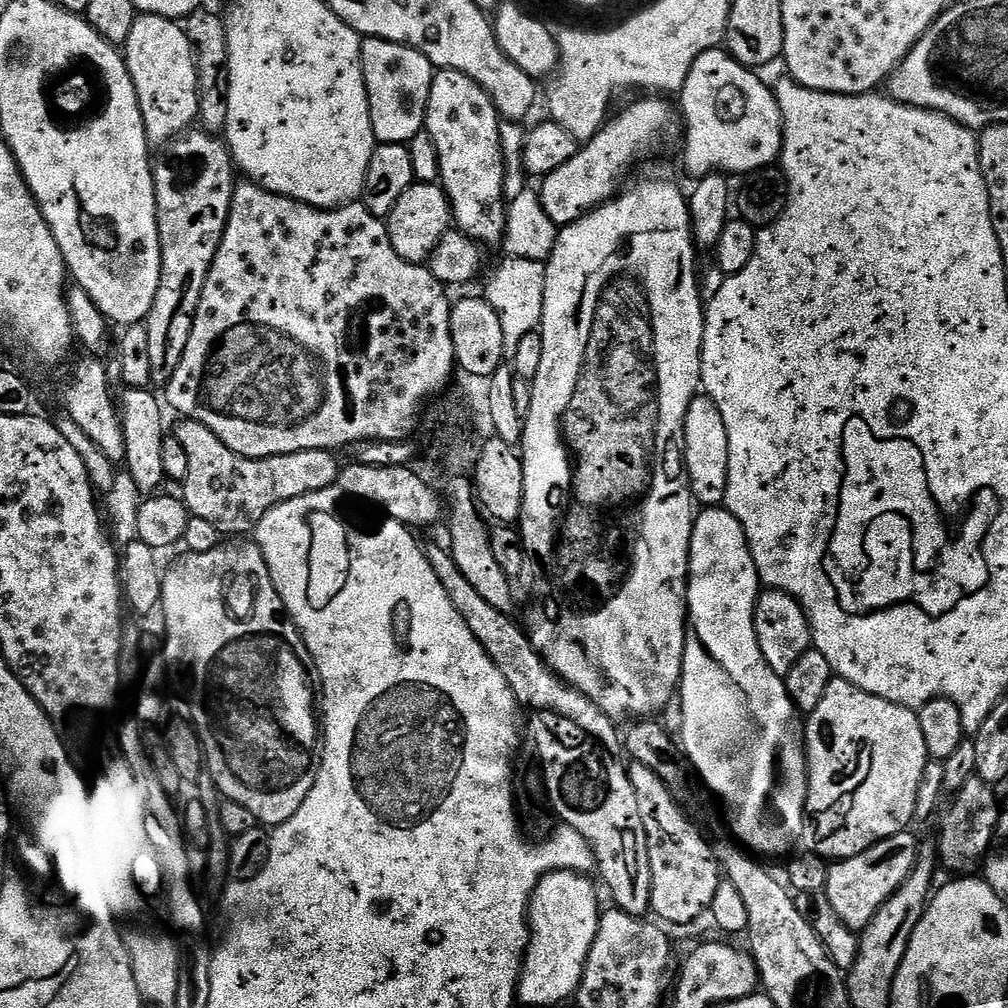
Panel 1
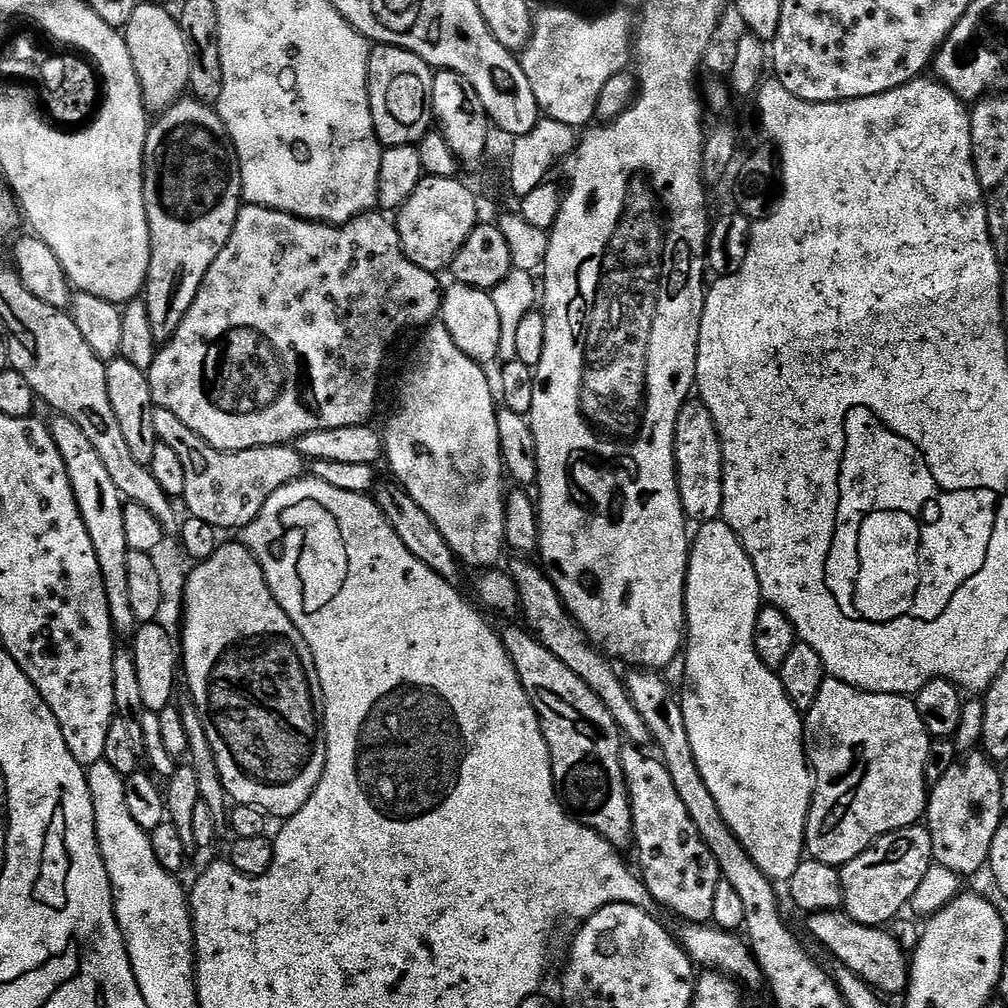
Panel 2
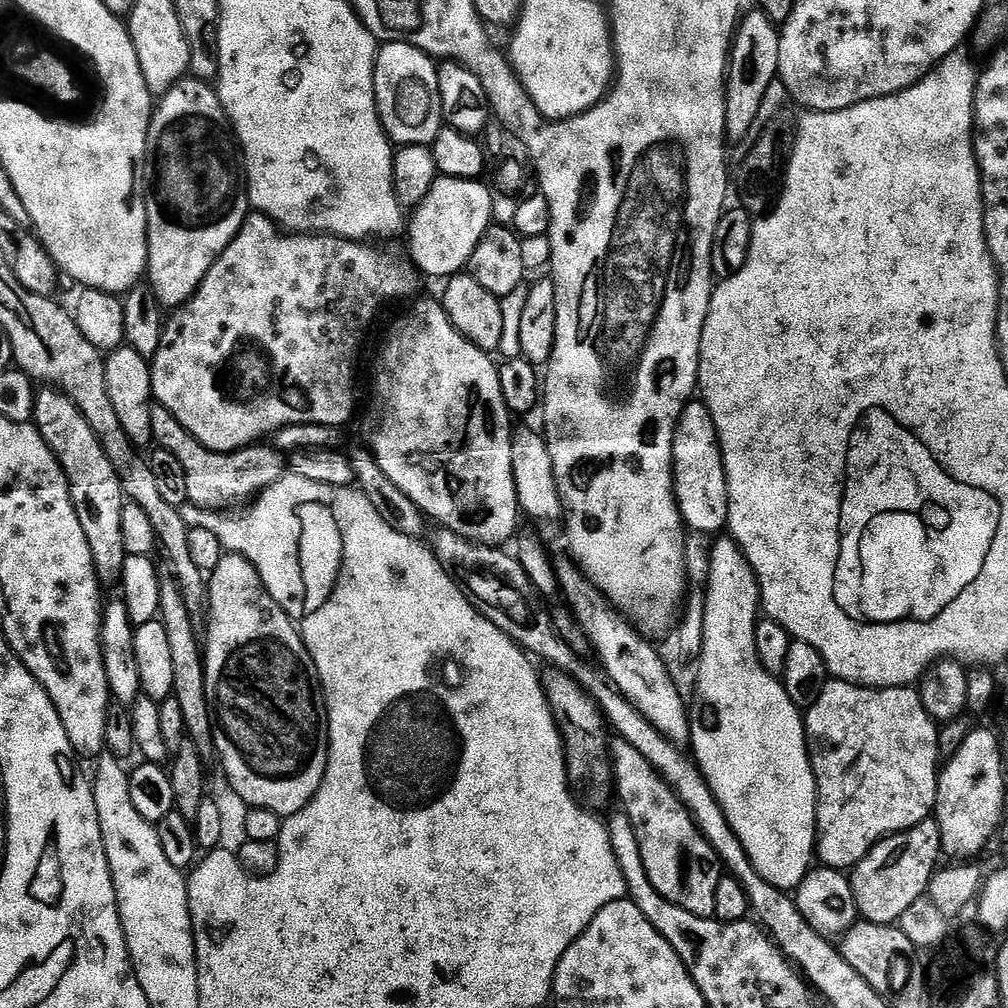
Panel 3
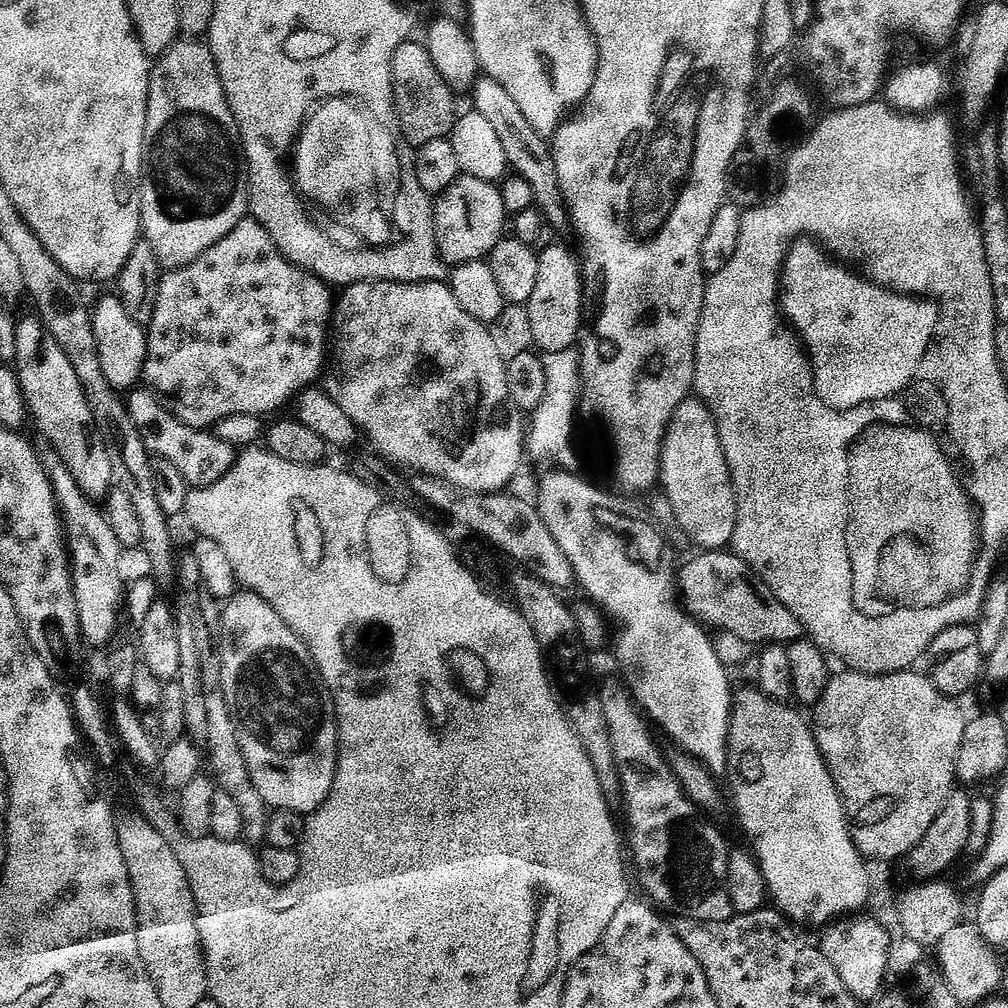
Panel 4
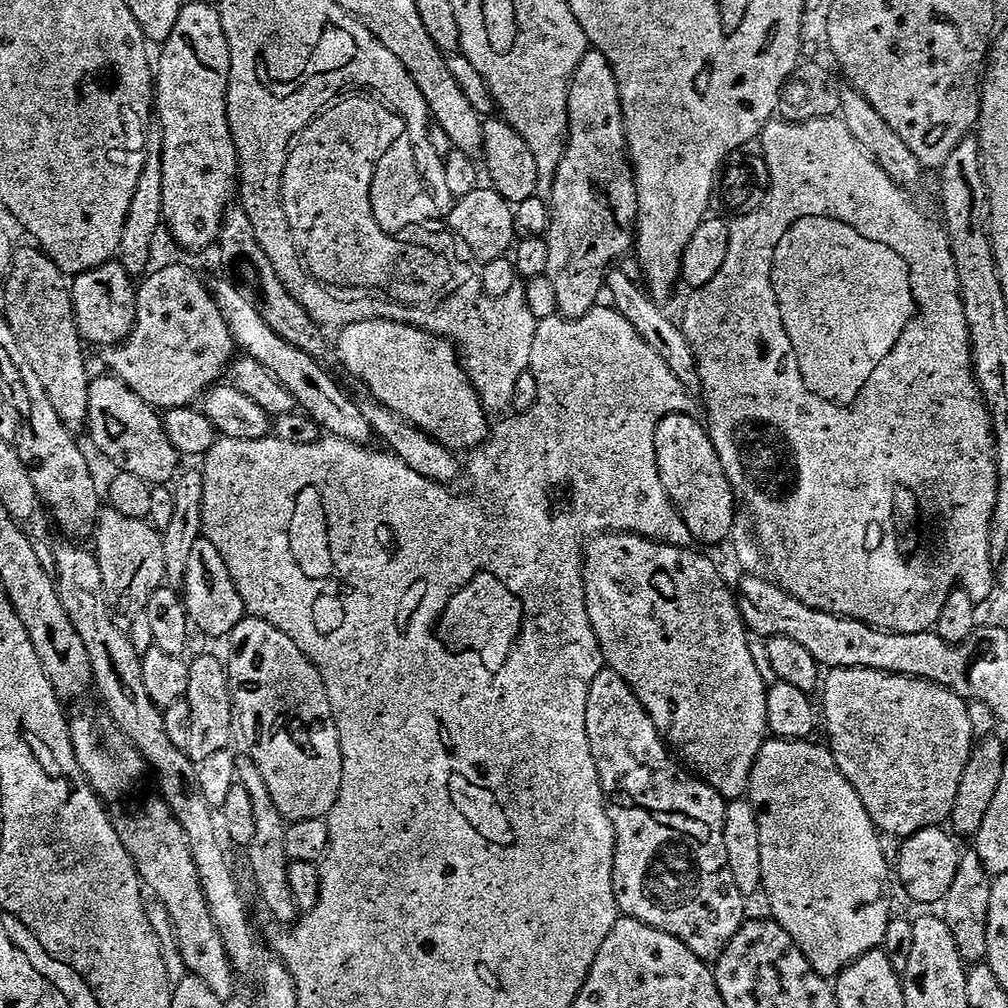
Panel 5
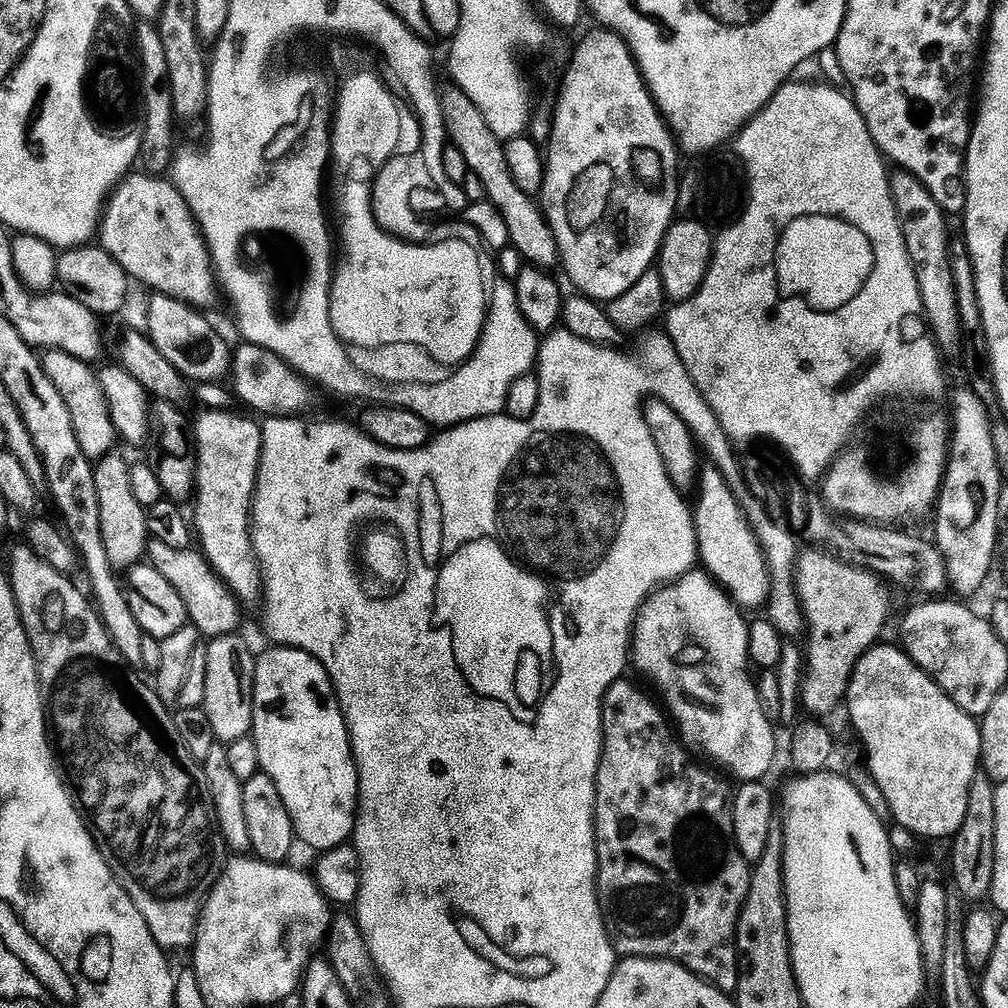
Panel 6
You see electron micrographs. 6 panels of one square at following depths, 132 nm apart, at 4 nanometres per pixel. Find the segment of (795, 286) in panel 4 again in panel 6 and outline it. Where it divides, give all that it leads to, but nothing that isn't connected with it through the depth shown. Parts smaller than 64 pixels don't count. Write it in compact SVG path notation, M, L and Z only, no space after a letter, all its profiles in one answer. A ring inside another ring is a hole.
M810 216L803 221L802 228L808 232L816 232L816 244L799 244L791 238L785 239L778 246L778 261L781 265L793 264L796 268L812 267L816 275L817 300L811 301L811 306L819 312L833 312L840 300L848 300L852 296L852 288L860 284L864 270L868 270L868 248L876 244L880 248L880 240L872 236L872 228L868 228L868 222L864 222L864 236L852 228L852 222L848 226L842 226L832 216Z

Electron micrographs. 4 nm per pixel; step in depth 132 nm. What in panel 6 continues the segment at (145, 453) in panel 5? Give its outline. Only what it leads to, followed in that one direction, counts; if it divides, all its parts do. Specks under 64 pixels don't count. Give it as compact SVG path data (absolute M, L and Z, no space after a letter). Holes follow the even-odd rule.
M48 350L43 353L44 372L50 382L57 388L73 419L74 432L78 444L92 462L98 462L103 456L109 455L118 444L116 426L110 416L108 403L98 379L98 372L91 363L74 358L65 352Z

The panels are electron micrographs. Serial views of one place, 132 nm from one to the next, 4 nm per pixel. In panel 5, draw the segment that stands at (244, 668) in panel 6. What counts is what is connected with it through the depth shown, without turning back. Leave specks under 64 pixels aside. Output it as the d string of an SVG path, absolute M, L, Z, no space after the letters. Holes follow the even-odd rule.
M200 656L189 663L188 695L190 718L192 719L192 741L186 749L194 762L203 762L219 752L229 751L234 736L234 705L232 687L228 684L228 670L223 659L216 656Z

